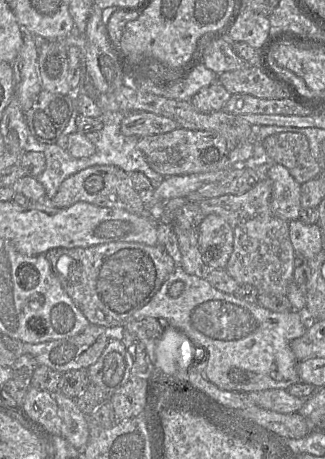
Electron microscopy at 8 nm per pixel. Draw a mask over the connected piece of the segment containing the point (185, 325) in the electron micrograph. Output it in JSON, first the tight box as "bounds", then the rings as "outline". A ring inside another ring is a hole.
{"bounds":[132,265,308,393],"outline":[[[177,265],[151,300],[132,315],[133,320],[149,317],[163,322],[167,335],[175,335],[182,340],[176,340],[174,343],[176,348],[180,347],[180,352],[186,355],[192,351],[194,360],[197,362],[204,360],[206,355],[203,375],[221,390],[243,393],[269,389],[287,390],[293,384],[301,382],[297,373],[298,361],[291,350],[290,343],[304,335],[307,330],[308,320],[303,312],[291,310],[290,312],[276,313],[257,303],[250,304],[233,294],[217,290],[205,278],[190,275],[184,271],[181,265]],[[176,281],[184,283],[184,290],[178,297],[170,297],[169,287]]]}

